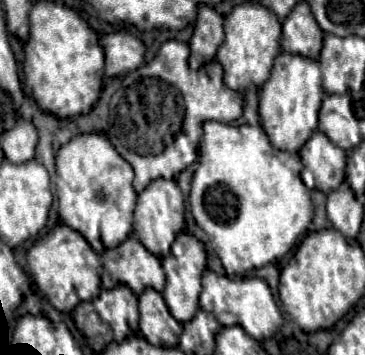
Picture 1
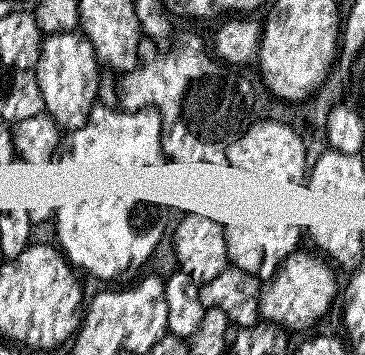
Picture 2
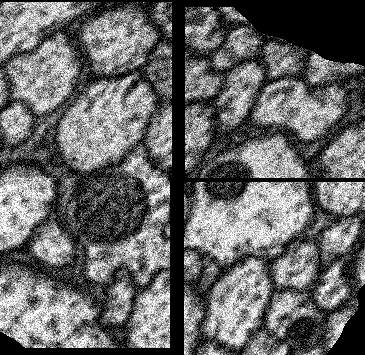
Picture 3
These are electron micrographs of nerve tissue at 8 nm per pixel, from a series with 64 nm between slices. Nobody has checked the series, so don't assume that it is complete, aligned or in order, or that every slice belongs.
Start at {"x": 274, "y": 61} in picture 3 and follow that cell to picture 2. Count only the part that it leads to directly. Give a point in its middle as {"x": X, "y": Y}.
{"x": 172, "y": 350}

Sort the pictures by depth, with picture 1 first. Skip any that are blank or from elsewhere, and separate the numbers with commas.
1, 3, 2

